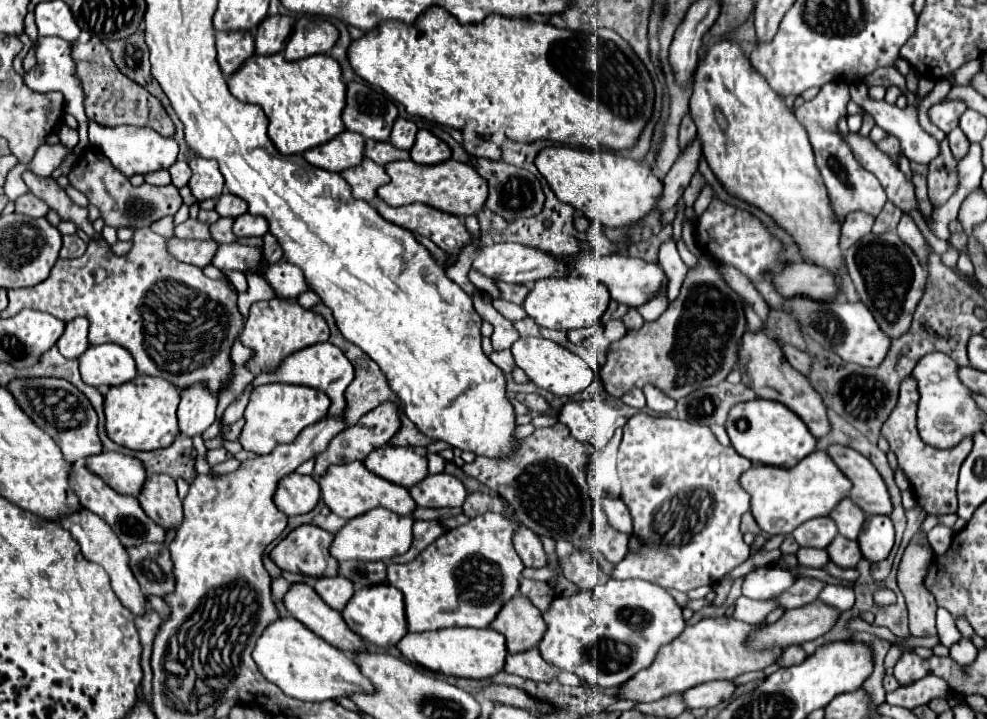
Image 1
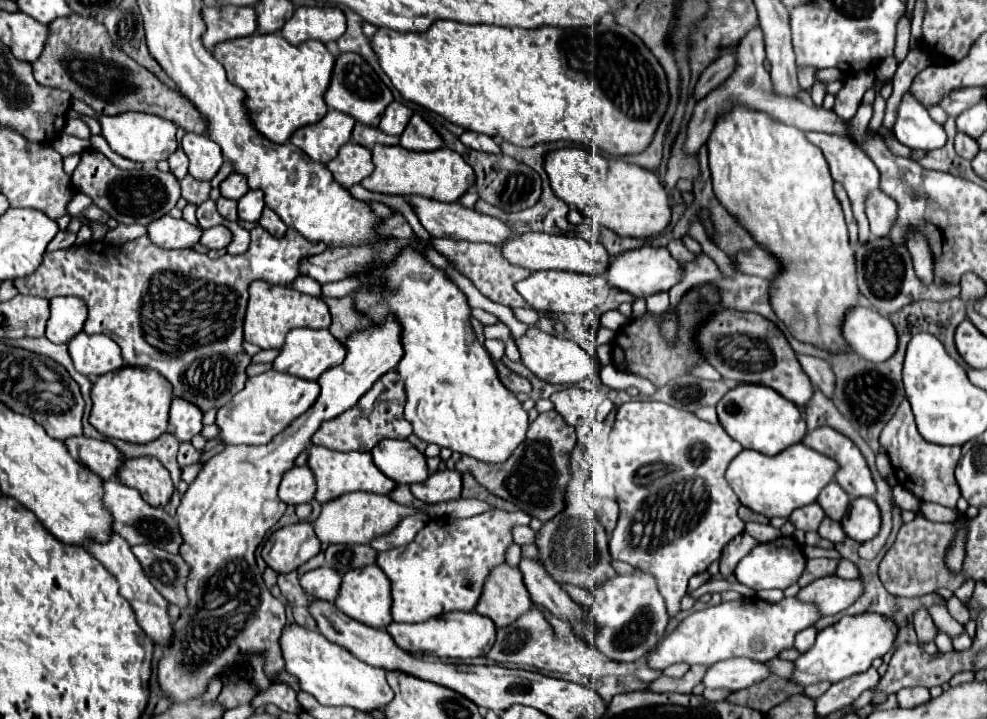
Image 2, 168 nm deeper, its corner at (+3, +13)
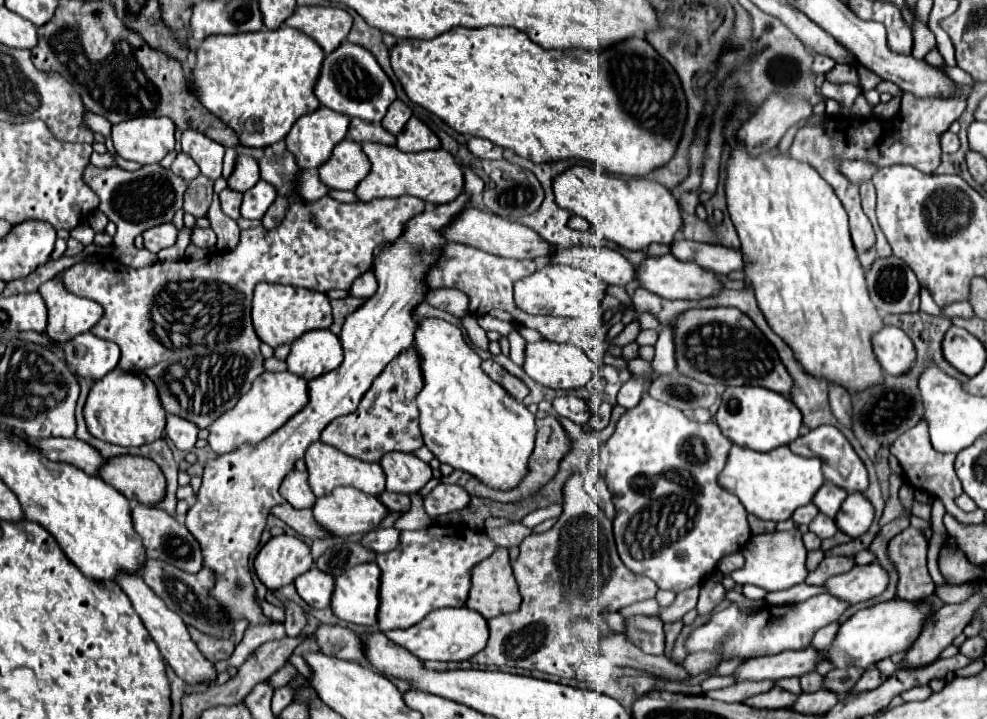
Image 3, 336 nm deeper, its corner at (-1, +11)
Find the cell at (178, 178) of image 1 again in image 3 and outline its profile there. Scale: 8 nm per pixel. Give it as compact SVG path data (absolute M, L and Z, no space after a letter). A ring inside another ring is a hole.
M178 152L176 160L172 164L172 172L178 174L180 178L184 178L186 182L190 182L190 180L194 180L200 174L200 168L196 166L196 162L190 156L186 156L184 152Z

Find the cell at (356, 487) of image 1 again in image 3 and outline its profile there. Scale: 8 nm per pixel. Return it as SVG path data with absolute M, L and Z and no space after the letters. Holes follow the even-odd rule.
M320 440L314 442L306 450L304 462L306 462L306 468L308 468L308 484L318 498L330 494L338 486L352 486L352 488L358 488L358 490L370 494L370 496L378 496L380 492L384 492L384 472L380 468L380 464L376 464L376 462L370 464L370 462L364 462L364 460L346 456L340 450L328 446Z

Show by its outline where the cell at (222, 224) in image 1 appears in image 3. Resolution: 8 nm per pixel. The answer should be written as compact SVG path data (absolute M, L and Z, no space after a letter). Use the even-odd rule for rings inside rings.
M224 188L220 192L220 202L222 202L222 210L226 216L238 220L240 218L240 206L242 206L242 194L230 188Z

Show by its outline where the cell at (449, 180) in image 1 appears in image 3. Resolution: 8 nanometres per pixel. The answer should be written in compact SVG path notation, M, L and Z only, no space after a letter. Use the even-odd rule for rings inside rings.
M364 142L360 144L364 154L370 158L372 170L370 174L356 186L358 200L374 200L374 198L392 198L392 196L416 196L430 204L448 204L452 202L464 188L464 174L454 156L442 148L424 150L406 154L396 146Z

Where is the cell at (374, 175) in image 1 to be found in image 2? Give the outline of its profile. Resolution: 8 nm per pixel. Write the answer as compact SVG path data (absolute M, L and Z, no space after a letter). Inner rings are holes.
M348 142L346 146L342 146L338 156L326 166L332 170L332 174L344 188L352 188L360 184L374 170L370 150L354 142Z

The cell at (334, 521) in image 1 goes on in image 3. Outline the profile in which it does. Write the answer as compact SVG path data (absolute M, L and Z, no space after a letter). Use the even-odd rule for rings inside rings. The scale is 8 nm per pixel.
M284 502L284 504L274 506L270 512L276 518L280 518L282 522L286 522L290 528L294 528L300 536L306 536L310 540L318 540L324 534L322 526L312 516L312 510L296 510L288 502Z

